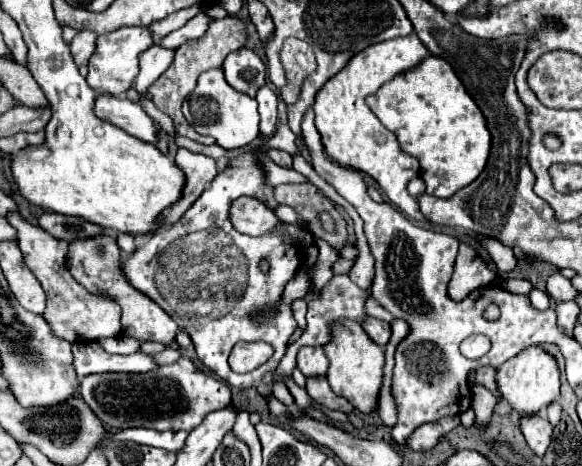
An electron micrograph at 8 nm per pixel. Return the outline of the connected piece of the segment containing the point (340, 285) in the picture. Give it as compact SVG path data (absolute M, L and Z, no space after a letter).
M333 275L331 281L323 287L319 295L311 297L308 302L307 308L307 327L305 327L305 333L289 345L285 357L281 359L277 371L273 373L273 379L275 381L283 381L285 375L291 375L291 371L295 369L295 355L299 351L299 347L303 345L325 345L329 341L329 323L331 321L337 321L337 319L355 319L355 321L361 321L365 317L365 309L363 309L363 299L367 297L369 293L359 289L347 275Z

